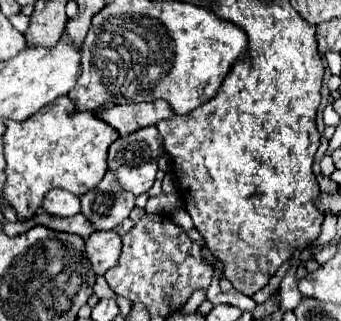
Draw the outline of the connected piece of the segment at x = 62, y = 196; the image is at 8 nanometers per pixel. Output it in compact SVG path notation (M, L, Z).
M50 190L50 194L46 194L44 198L42 210L54 216L74 216L80 212L80 200L72 192Z

